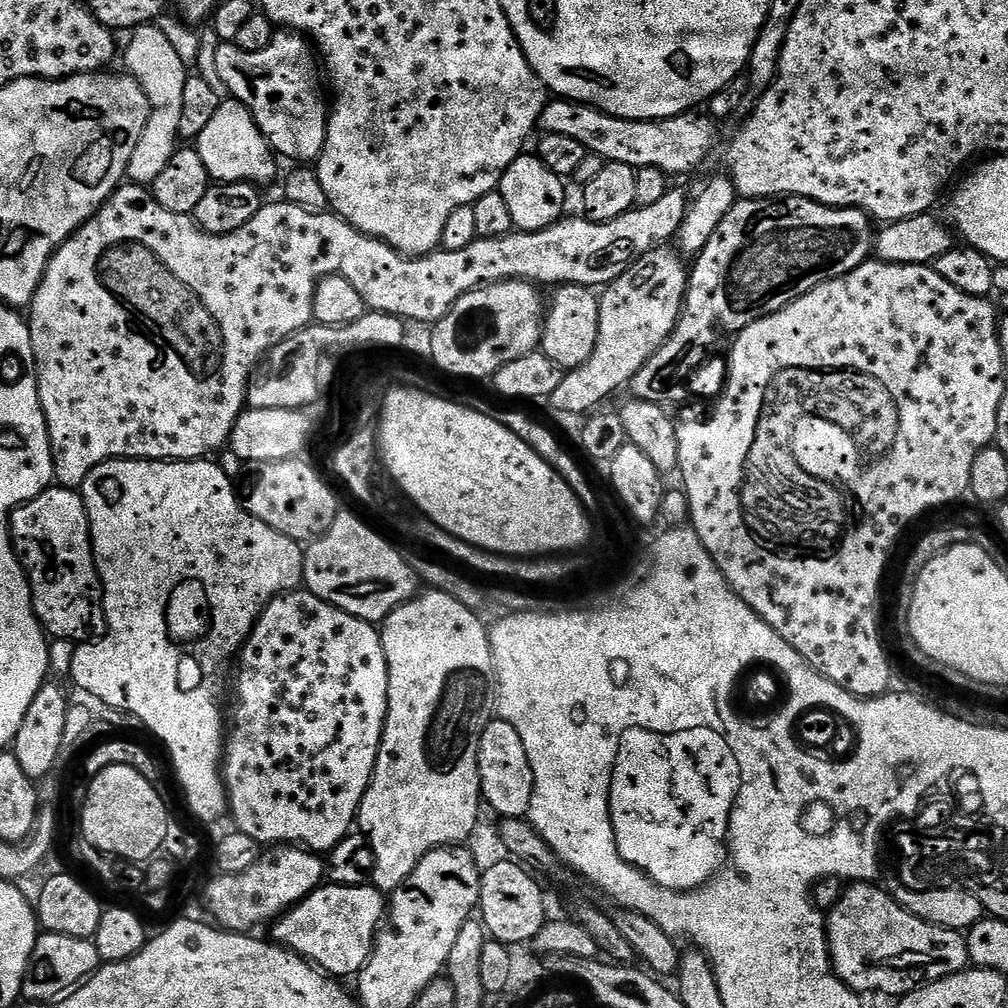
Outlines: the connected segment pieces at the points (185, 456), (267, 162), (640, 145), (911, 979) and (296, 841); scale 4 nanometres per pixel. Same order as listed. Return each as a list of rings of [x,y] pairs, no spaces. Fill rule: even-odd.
[[[131,182],[121,183],[111,198],[101,206],[100,211],[95,212],[50,258],[42,282],[26,312],[30,342],[34,346],[34,358],[36,359],[38,394],[42,402],[52,447],[52,474],[55,483],[62,488],[83,489],[84,479],[88,477],[90,470],[94,470],[94,466],[105,464],[108,460],[198,460],[219,453],[229,443],[234,422],[240,417],[240,413],[245,411],[248,380],[256,371],[260,361],[271,352],[276,344],[281,344],[286,337],[292,336],[298,330],[307,328],[313,323],[312,303],[316,297],[316,288],[327,276],[346,278],[346,282],[350,282],[350,286],[354,286],[354,290],[362,294],[365,309],[399,316],[405,322],[417,320],[420,324],[434,326],[452,309],[454,302],[458,302],[458,298],[470,294],[475,288],[483,288],[486,284],[496,284],[499,280],[526,280],[540,286],[545,286],[544,284],[607,286],[618,279],[635,260],[642,258],[653,248],[667,245],[668,239],[671,236],[673,239],[679,233],[684,215],[688,213],[689,203],[689,197],[684,197],[676,190],[669,190],[666,194],[662,194],[662,198],[658,198],[658,202],[654,202],[654,206],[635,207],[632,211],[610,222],[594,224],[587,218],[579,218],[580,220],[561,218],[541,232],[513,230],[508,235],[498,238],[486,238],[485,240],[477,238],[474,242],[470,242],[470,246],[465,246],[462,250],[450,250],[449,252],[437,250],[428,253],[427,256],[409,258],[396,252],[386,242],[362,234],[331,210],[311,212],[302,210],[302,206],[294,206],[287,202],[265,203],[258,210],[258,214],[254,214],[254,218],[246,222],[246,226],[230,234],[215,236],[201,230],[191,215],[183,216],[166,210],[166,206],[159,204],[145,185]]]
[[[221,102],[218,110],[214,110],[214,118],[206,125],[206,130],[196,137],[194,147],[209,177],[221,184],[246,182],[264,186],[272,178],[268,176],[276,172],[277,157],[270,151],[268,140],[260,135],[260,129],[253,125],[252,116],[242,104]]]
[[[552,98],[544,105],[538,128],[541,133],[566,134],[582,142],[585,153],[600,156],[605,162],[629,164],[634,169],[657,168],[675,178],[694,171],[716,144],[717,125],[707,115],[696,115],[700,114],[671,116],[665,120],[623,120],[590,104]]]
[[[852,882],[843,889],[838,902],[826,912],[826,933],[828,936],[828,957],[836,977],[857,994],[881,992],[884,996],[899,998],[907,996],[921,984],[953,976],[969,967],[968,942],[957,929],[939,928],[926,922],[896,901],[891,891],[883,892],[872,882]]]
[[[286,592],[271,600],[264,609],[252,628],[248,641],[238,653],[239,660],[240,673],[236,676],[236,684],[240,687],[240,701],[236,704],[236,725],[233,728],[231,725],[227,733],[222,761],[224,791],[228,794],[232,820],[236,823],[233,824],[235,831],[250,834],[250,838],[254,838],[262,846],[303,846],[313,854],[327,854],[353,831],[360,803],[370,786],[378,762],[378,750],[388,713],[388,667],[380,641],[380,628],[373,621],[359,620],[354,614],[346,614],[346,610],[327,604],[313,592]]]

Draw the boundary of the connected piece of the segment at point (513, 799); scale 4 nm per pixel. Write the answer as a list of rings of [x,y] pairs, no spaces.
[[[499,718],[488,721],[478,746],[478,770],[482,800],[487,807],[489,804],[500,818],[519,820],[527,817],[534,794],[534,774],[530,770],[530,758],[526,758],[526,746],[510,722]]]

